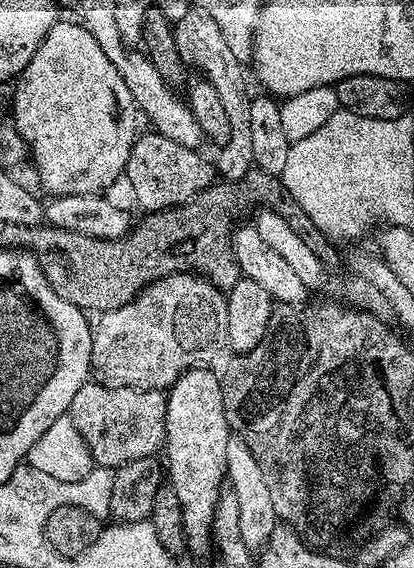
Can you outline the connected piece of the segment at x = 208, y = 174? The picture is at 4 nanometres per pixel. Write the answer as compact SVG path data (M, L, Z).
M147 131L135 139L132 154L126 163L125 183L130 183L130 192L140 207L147 213L159 212L161 208L175 208L177 204L187 204L192 194L214 184L216 172L201 156L201 151L180 146L173 138L164 138L159 132Z

